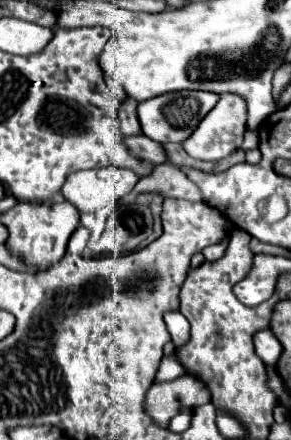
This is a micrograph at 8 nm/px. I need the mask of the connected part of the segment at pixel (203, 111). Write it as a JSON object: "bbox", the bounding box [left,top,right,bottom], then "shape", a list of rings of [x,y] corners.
{"bbox":[137,91,219,139],"shape":[[[175,91],[175,93],[165,93],[159,97],[153,97],[149,101],[139,103],[137,107],[137,117],[141,123],[143,133],[153,139],[187,139],[195,127],[201,123],[201,119],[217,105],[219,95],[209,93],[209,91]]]}

